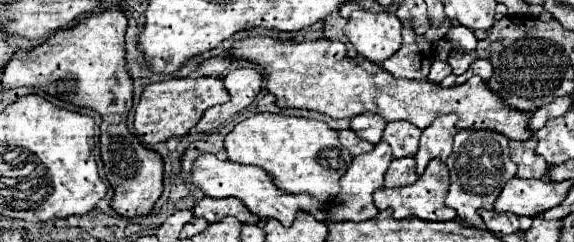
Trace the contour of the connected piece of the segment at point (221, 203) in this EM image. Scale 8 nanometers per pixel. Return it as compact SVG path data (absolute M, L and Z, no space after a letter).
M202 197L196 203L196 207L192 209L192 213L194 213L194 217L204 217L208 223L218 223L226 215L232 215L232 217L240 219L242 223L250 223L250 225L260 221L238 199L212 199L212 197Z

